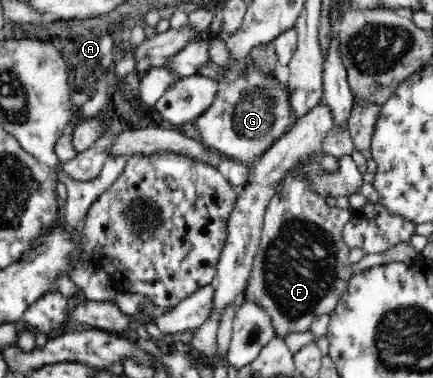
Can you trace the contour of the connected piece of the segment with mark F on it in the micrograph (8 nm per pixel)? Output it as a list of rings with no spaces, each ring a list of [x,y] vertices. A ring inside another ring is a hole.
[[[324,150],[303,154],[279,182],[277,194],[274,195],[265,214],[262,241],[256,252],[251,274],[247,283],[246,298],[254,299],[268,310],[272,323],[276,325],[276,336],[283,337],[287,332],[304,332],[309,330],[311,322],[321,314],[330,314],[344,295],[354,275],[350,263],[350,248],[344,243],[342,228],[350,219],[350,209],[333,207],[326,203],[324,196],[314,189],[314,183],[302,173],[302,168],[315,160],[325,170],[337,172],[341,169],[341,160]]]

